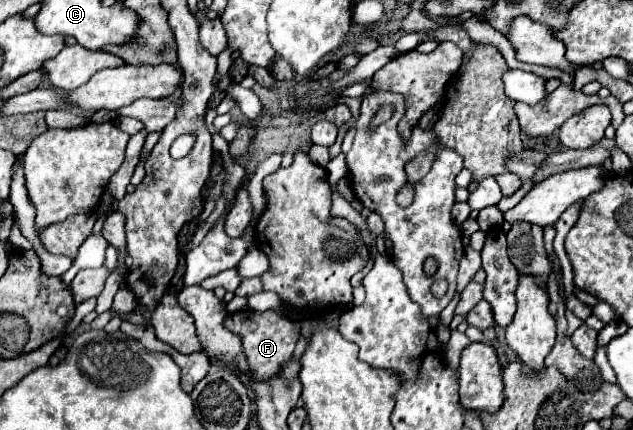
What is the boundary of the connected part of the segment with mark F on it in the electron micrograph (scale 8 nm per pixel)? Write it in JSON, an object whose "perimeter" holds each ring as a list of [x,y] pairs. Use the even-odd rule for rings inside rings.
{"perimeter":[[[251,308],[233,312],[225,318],[223,326],[227,326],[227,330],[231,330],[233,334],[239,334],[241,344],[243,344],[243,354],[247,358],[247,366],[249,366],[249,374],[241,374],[239,378],[245,382],[245,386],[249,386],[251,380],[255,382],[269,382],[271,376],[279,376],[281,374],[281,366],[285,362],[291,360],[293,356],[293,348],[299,340],[299,322],[289,320],[287,316],[283,316],[279,310],[265,310],[265,312],[255,312]]]}

